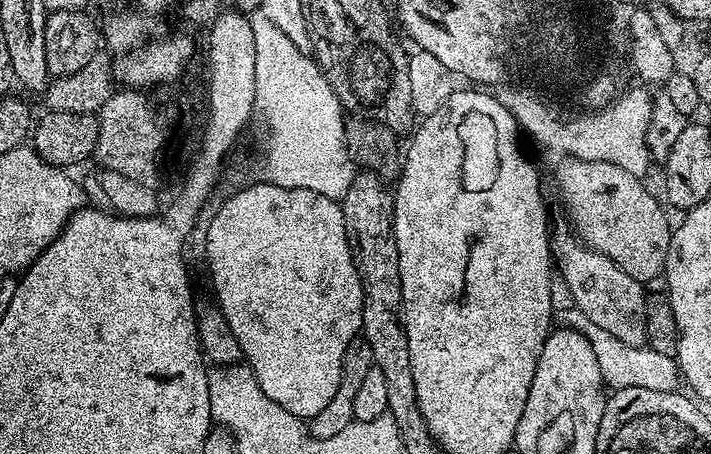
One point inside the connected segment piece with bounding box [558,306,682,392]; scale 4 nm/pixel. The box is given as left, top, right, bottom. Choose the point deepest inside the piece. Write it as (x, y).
(622, 366)

